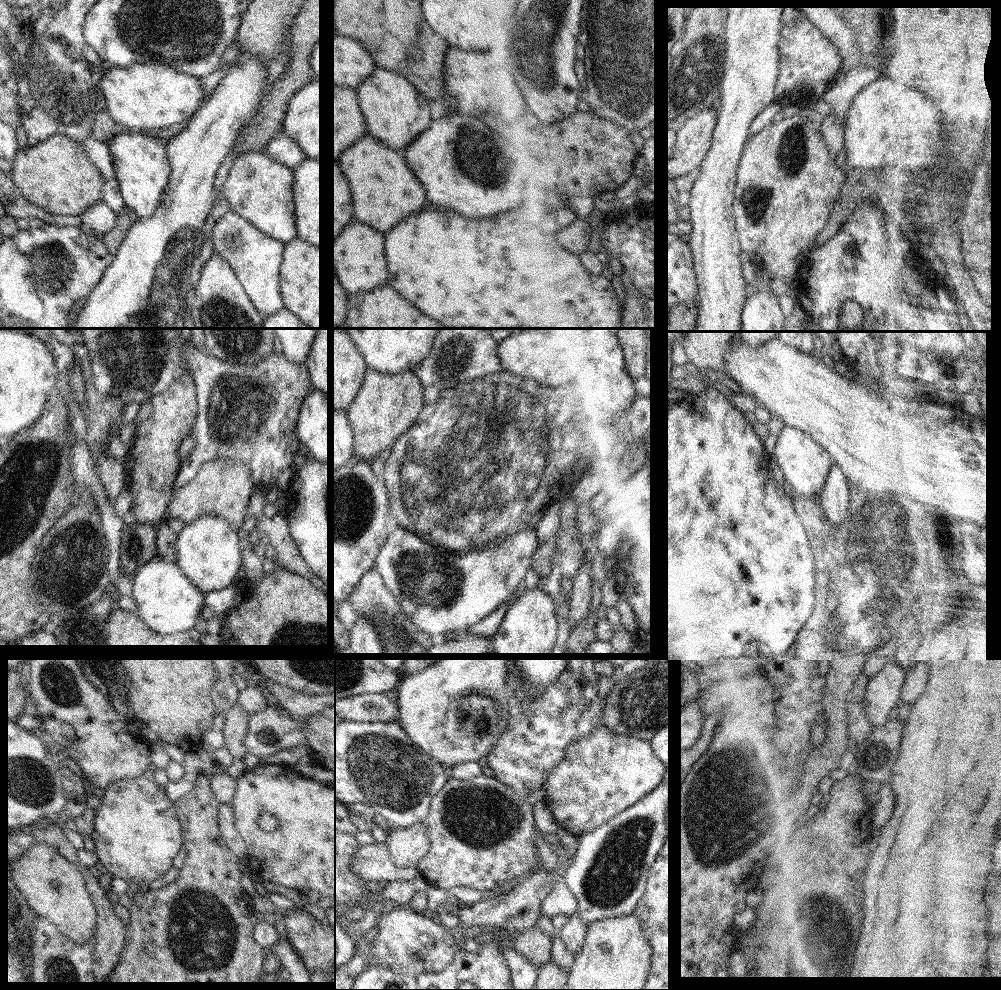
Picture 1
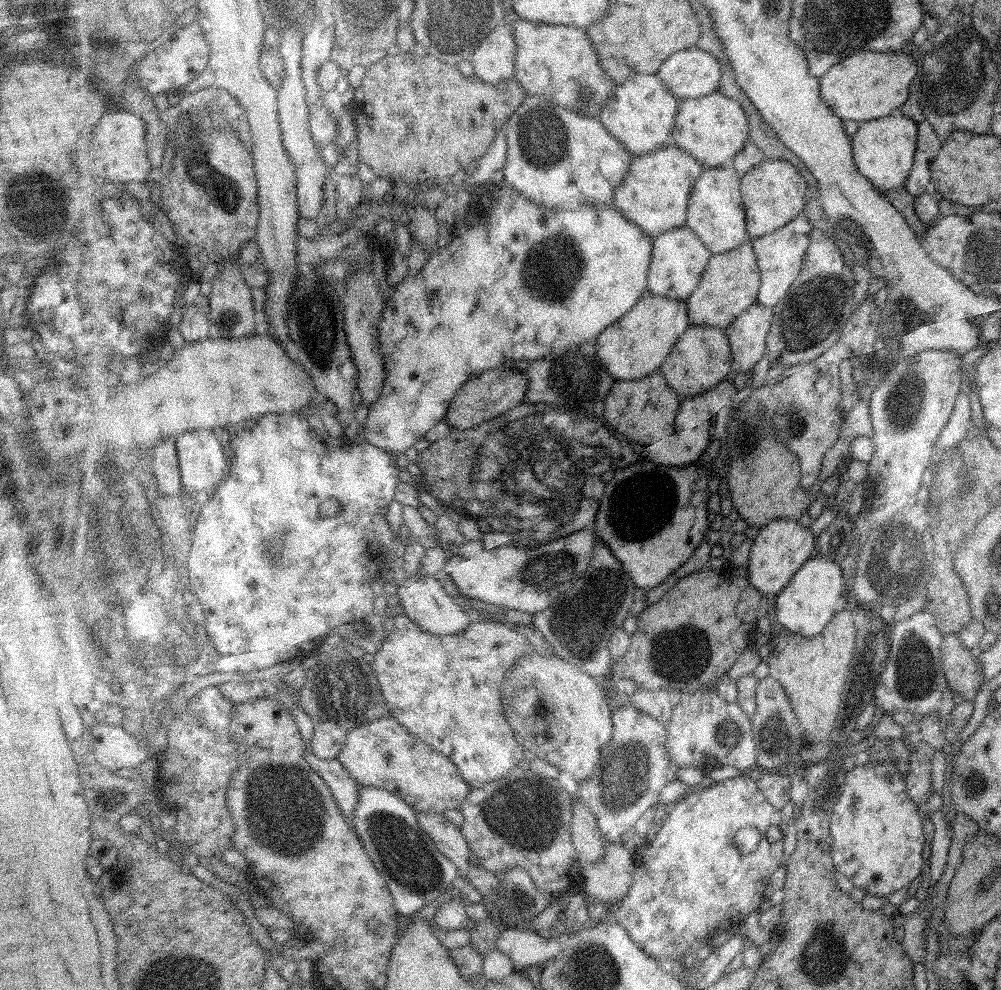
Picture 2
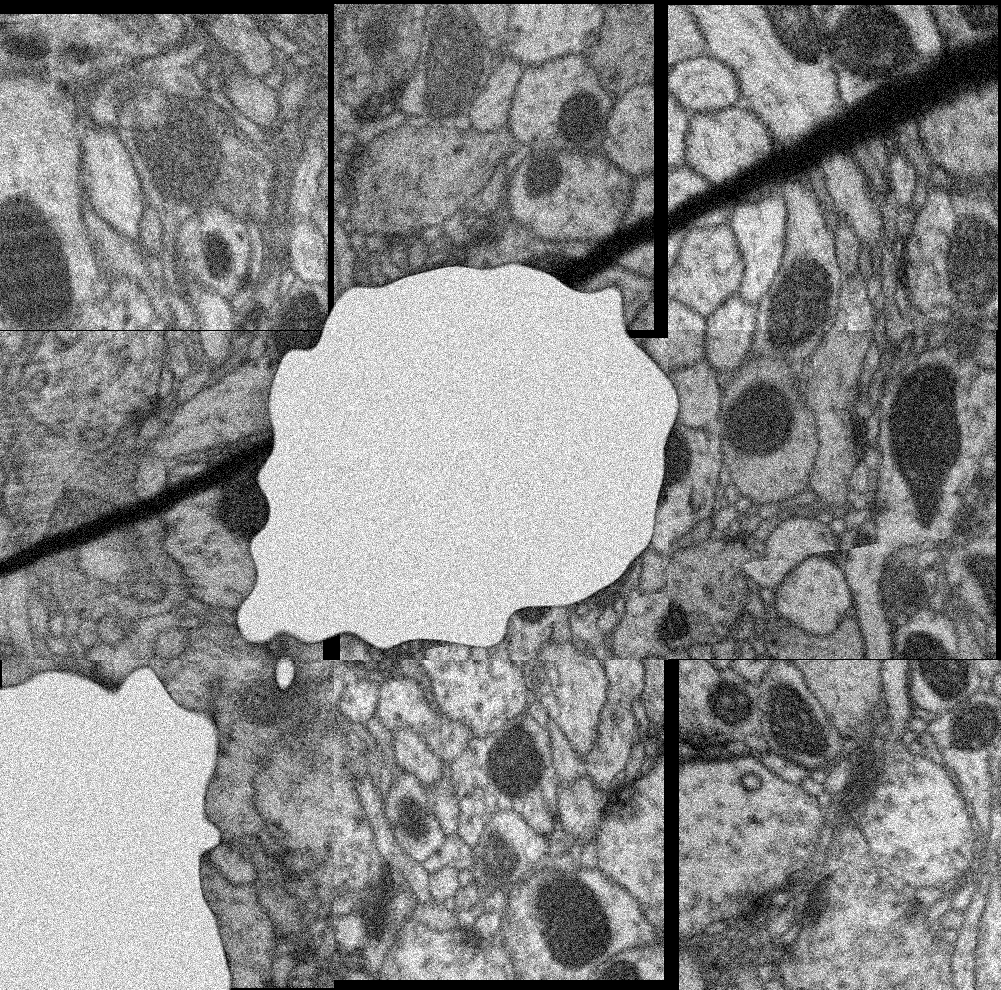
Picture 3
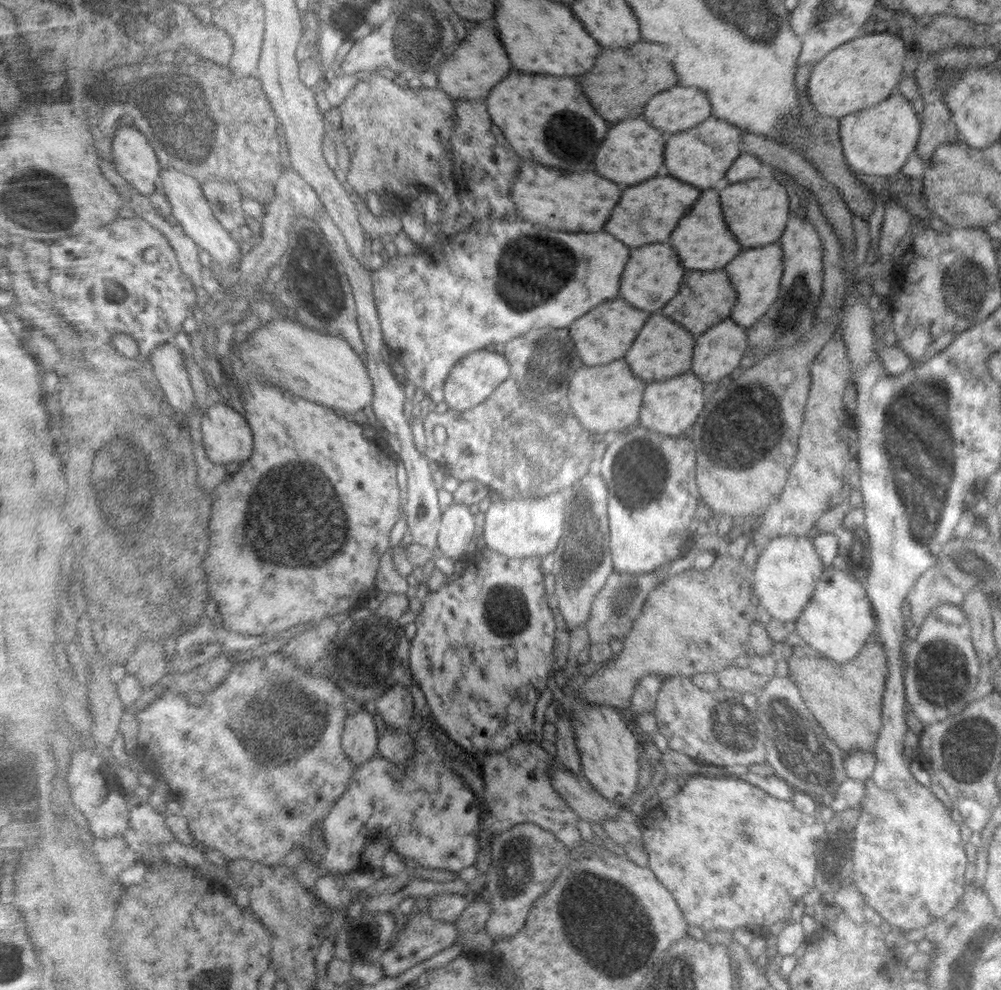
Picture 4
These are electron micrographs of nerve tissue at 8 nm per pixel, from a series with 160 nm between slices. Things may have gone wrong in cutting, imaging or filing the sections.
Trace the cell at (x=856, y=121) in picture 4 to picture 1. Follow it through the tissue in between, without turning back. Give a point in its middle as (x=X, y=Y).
(x=140, y=161)

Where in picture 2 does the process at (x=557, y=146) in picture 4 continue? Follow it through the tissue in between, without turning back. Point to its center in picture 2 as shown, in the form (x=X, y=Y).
(x=559, y=62)

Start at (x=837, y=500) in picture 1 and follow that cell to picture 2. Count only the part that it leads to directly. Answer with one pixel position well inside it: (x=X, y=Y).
(x=165, y=465)

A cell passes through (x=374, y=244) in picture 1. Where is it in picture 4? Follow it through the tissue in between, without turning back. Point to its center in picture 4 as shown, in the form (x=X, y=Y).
(x=652, y=278)

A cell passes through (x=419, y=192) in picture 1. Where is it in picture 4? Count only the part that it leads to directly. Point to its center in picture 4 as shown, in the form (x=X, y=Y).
(x=647, y=212)

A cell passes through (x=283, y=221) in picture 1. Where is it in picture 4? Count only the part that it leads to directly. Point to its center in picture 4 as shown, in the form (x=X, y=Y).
(x=755, y=208)

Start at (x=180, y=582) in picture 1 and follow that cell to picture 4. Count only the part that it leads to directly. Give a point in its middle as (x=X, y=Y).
(x=839, y=621)

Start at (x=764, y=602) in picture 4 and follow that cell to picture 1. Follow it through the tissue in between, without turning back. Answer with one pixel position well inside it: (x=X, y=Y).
(x=210, y=553)

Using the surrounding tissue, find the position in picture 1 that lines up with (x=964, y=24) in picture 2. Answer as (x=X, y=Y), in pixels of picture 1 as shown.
(x=44, y=34)

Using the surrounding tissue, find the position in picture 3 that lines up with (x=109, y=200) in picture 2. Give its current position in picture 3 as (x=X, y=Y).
(x=101, y=260)

